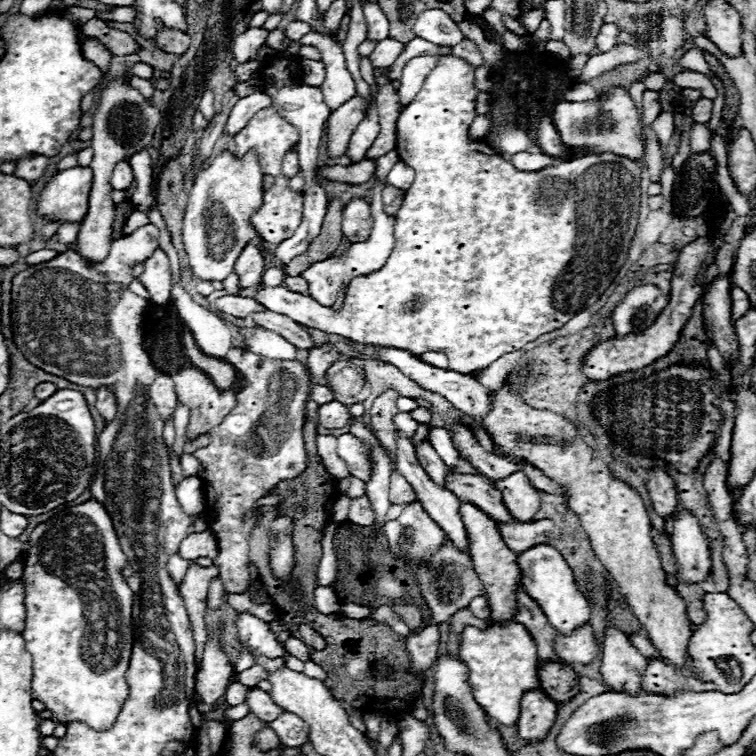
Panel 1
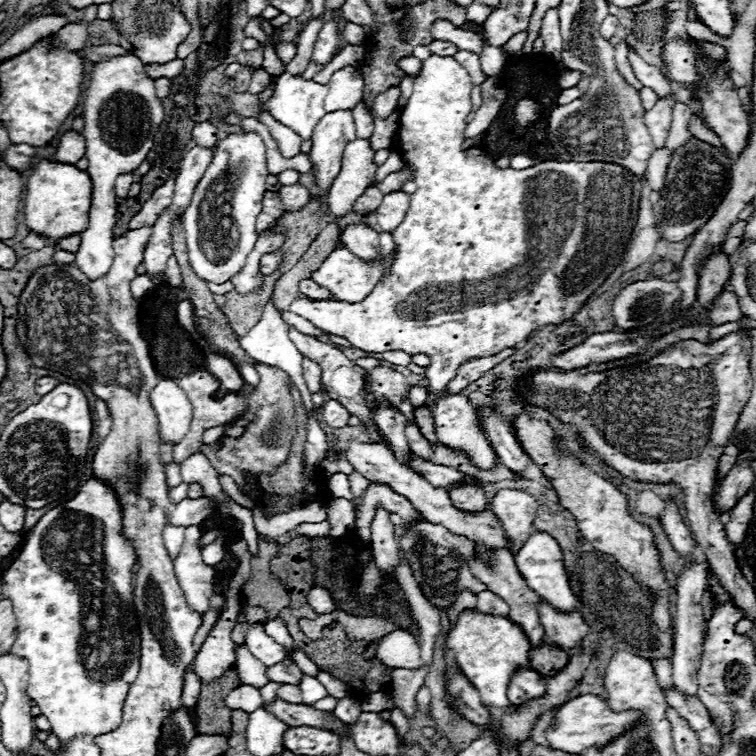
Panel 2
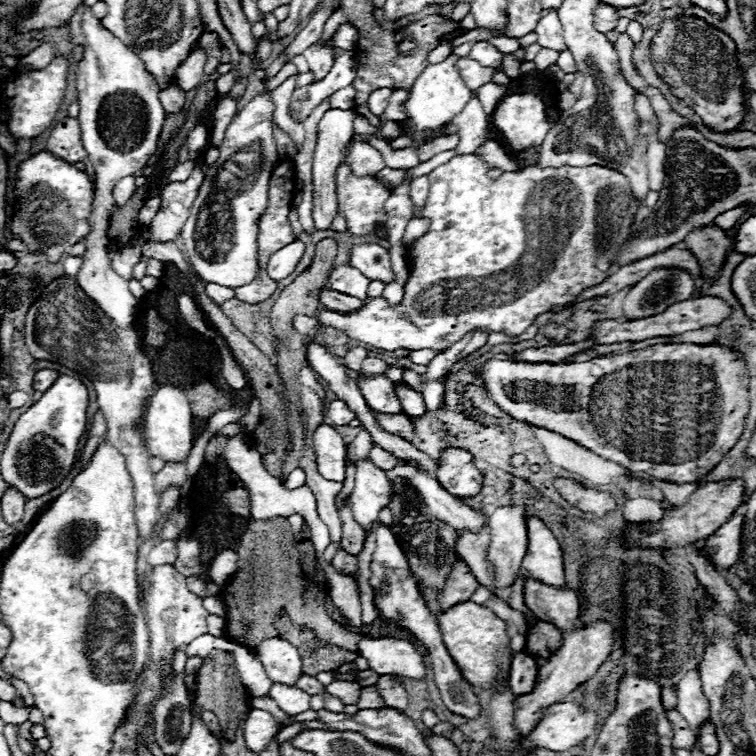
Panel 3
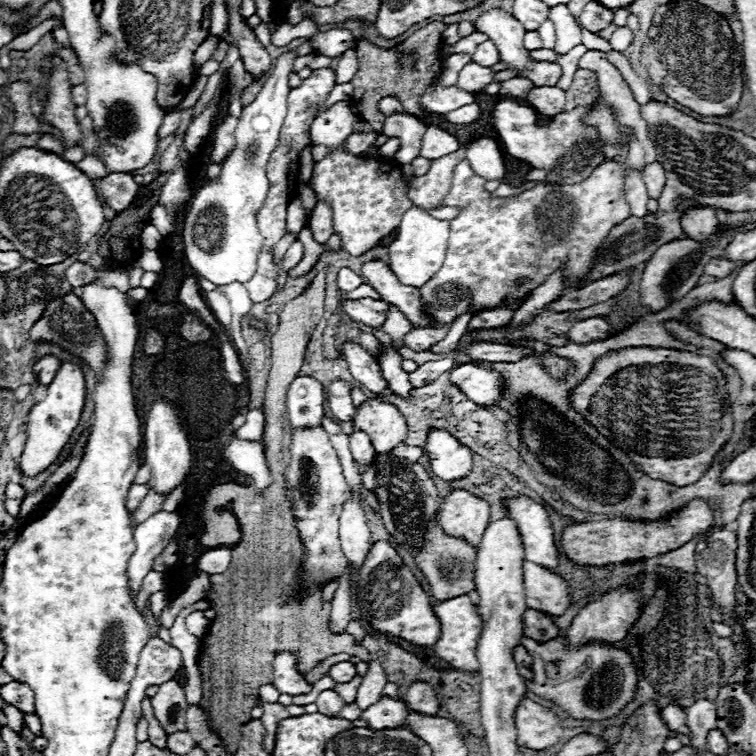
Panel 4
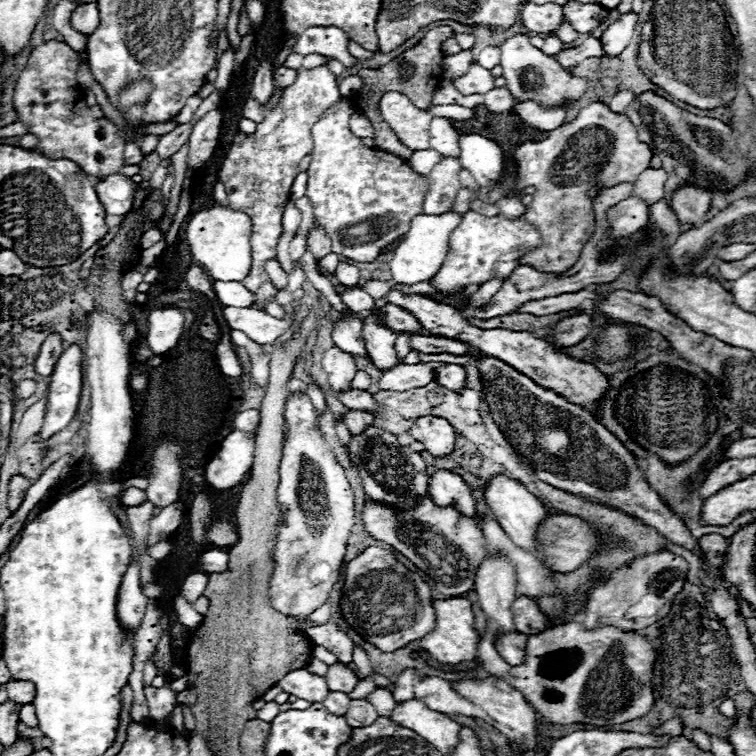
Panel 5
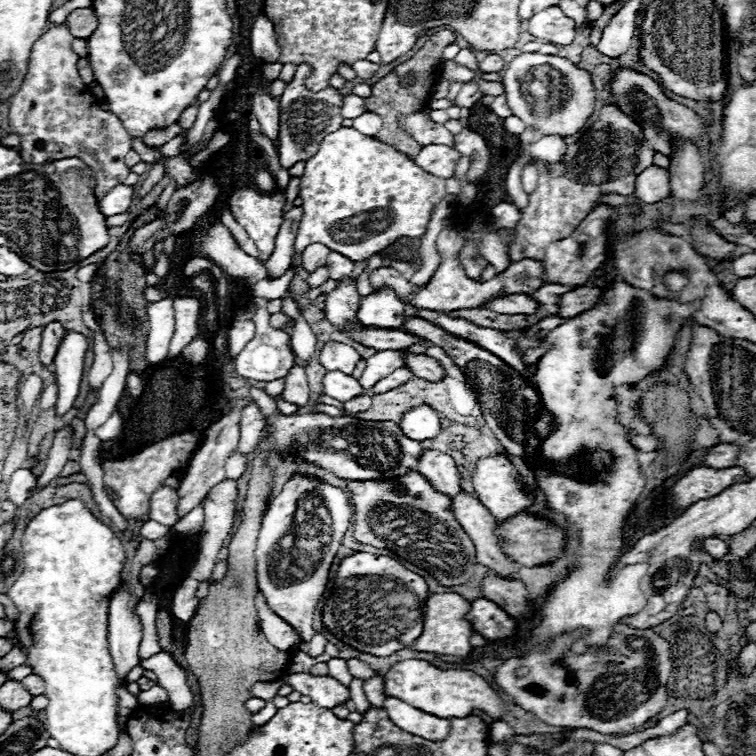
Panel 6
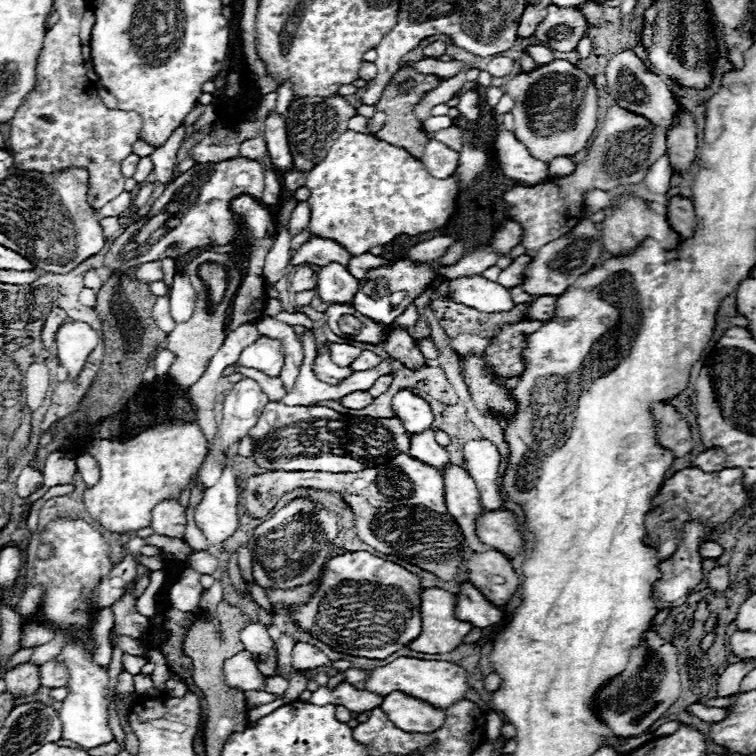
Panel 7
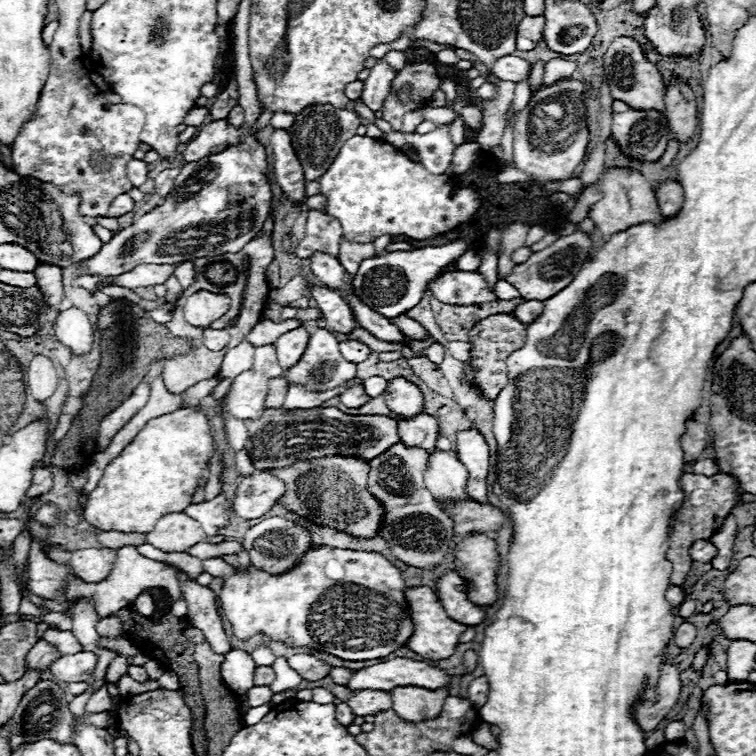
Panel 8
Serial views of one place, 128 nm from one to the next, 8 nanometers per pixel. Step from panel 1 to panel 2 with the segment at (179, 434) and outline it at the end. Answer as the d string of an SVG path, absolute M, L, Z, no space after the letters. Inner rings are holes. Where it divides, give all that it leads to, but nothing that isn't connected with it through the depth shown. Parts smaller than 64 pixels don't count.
M170 462L166 464L166 480L168 480L168 486L178 486L180 484L180 466L176 462Z

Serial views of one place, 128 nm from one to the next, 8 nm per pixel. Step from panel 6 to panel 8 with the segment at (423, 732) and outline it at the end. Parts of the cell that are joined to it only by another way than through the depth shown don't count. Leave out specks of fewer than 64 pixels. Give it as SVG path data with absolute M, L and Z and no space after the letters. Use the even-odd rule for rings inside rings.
M394 688L392 690L392 712L404 722L432 720L440 714L448 692L428 692L426 688Z

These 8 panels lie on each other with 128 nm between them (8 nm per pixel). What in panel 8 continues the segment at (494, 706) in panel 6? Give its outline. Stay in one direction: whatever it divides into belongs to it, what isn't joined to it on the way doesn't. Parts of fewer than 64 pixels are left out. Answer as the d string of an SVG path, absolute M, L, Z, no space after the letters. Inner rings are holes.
M392 658L388 662L380 662L368 668L358 670L348 682L350 690L384 690L390 692L396 686L416 686L426 690L448 688L450 676L428 662L408 660L408 658Z

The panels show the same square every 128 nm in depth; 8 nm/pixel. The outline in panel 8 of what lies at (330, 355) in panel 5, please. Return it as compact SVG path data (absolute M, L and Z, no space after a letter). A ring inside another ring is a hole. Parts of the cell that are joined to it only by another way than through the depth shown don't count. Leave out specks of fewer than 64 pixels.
M348 340L348 342L340 342L340 354L342 354L344 360L358 364L358 362L364 362L370 356L370 348L362 342Z

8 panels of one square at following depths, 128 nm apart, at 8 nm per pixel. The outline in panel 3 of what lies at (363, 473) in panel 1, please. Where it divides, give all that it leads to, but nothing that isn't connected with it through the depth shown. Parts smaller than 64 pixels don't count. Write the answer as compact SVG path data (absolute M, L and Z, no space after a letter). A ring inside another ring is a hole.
M398 464L392 470L386 470L388 480L396 480L396 478L404 478L406 486L414 492L418 492L426 504L426 508L432 512L434 518L442 520L444 524L452 526L454 530L470 530L470 532L480 532L482 526L488 526L488 516L484 516L480 510L470 508L466 504L462 504L458 498L454 498L450 492L446 492L440 482L414 468L408 464Z

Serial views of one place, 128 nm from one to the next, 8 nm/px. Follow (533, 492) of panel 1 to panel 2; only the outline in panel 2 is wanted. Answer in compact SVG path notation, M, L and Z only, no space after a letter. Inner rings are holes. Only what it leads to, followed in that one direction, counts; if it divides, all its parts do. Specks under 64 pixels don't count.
M504 488L498 490L494 500L488 506L502 522L506 536L516 544L510 552L516 554L520 546L526 542L528 534L532 534L532 522L538 512L538 500L524 490Z

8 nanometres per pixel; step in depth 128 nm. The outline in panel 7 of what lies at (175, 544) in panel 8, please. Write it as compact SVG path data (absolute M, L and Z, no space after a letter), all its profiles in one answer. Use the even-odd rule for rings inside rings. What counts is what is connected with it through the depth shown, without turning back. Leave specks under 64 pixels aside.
M164 500L152 510L152 528L160 536L182 538L186 530L186 510L178 500Z

